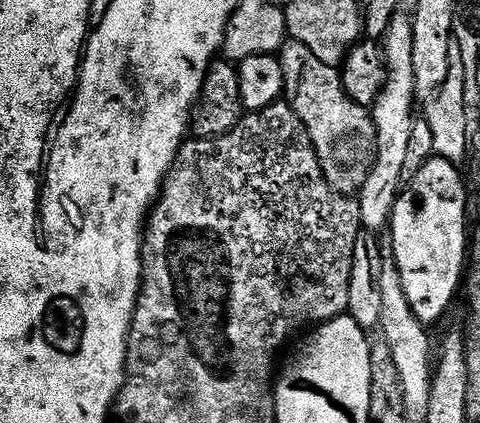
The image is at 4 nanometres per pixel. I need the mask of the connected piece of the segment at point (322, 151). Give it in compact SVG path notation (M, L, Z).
M289 39L283 44L277 56L281 63L281 71L285 75L283 91L286 104L290 105L291 109L305 123L315 148L315 154L319 156L319 165L323 169L324 179L337 193L358 194L365 179L369 179L369 175L373 171L377 155L377 127L372 110L368 106L354 101L345 91L340 70L334 65L321 63L321 59L317 59L317 55L313 55L313 51L309 51L309 47L305 47L305 43Z

